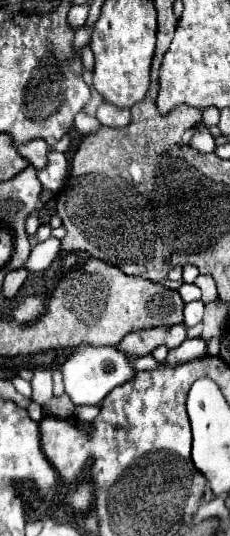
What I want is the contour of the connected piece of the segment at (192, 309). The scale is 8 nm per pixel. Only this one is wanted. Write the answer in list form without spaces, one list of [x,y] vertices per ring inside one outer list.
[[[203,302],[185,304],[185,320],[183,320],[183,324],[187,328],[191,328],[191,326],[199,324],[201,320],[203,320]]]

